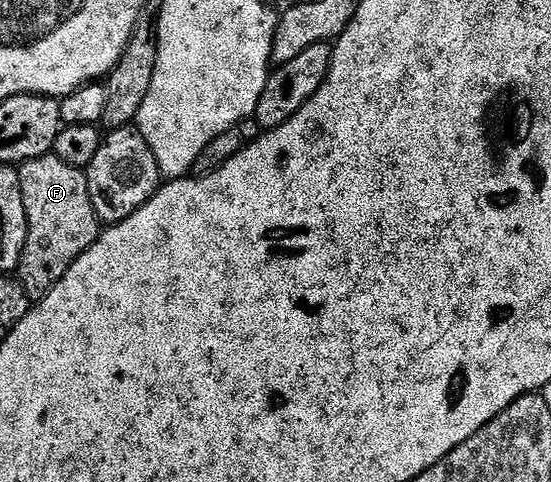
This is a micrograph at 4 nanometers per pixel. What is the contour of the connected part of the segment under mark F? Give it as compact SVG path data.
M53 155L25 161L17 166L17 170L28 219L28 239L24 243L24 255L18 264L16 277L31 298L38 299L49 293L53 285L60 283L72 263L76 263L84 251L97 243L100 222L88 195L88 183L83 170Z

